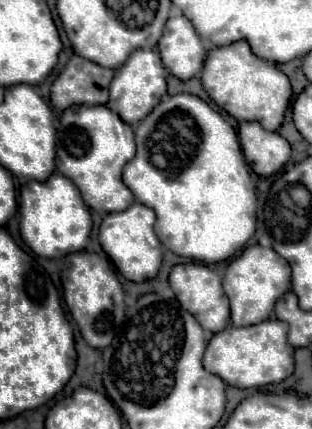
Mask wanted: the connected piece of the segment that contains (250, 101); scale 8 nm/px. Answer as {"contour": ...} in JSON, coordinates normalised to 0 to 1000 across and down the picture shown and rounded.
{"contour":[[[753,98],[715,112],[683,112],[663,126],[644,191],[676,233],[760,280],[824,280],[843,298],[881,308],[901,298],[913,256],[926,252],[939,210],[926,182],[869,145],[817,131],[792,98]]]}

